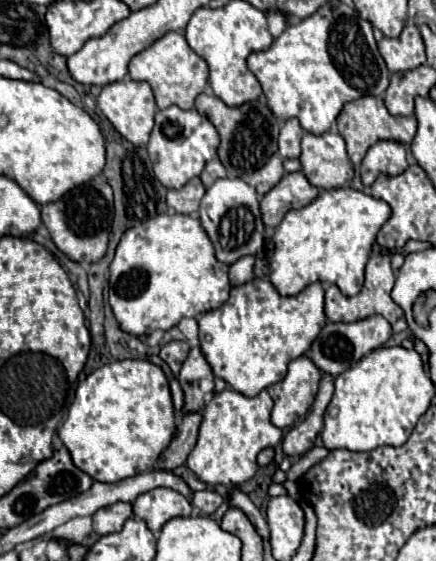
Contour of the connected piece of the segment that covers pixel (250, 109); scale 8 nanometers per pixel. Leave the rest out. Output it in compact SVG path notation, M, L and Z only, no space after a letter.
M201 92L195 100L195 108L203 114L219 132L221 146L217 150L221 164L227 170L229 178L249 180L255 170L259 170L275 152L277 152L277 136L279 136L279 118L269 110L265 98L259 102L247 102L243 106L227 106L217 96Z

